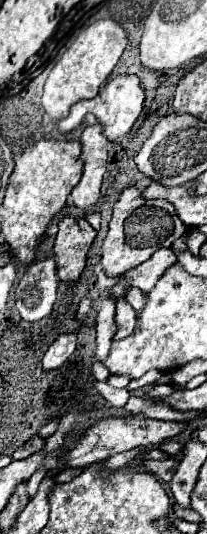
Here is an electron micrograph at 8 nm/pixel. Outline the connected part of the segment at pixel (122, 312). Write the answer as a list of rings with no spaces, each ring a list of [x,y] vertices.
[[[120,298],[120,300],[116,302],[116,312],[115,321],[119,323],[119,328],[113,337],[113,341],[128,337],[133,333],[136,326],[136,313],[125,299]]]

